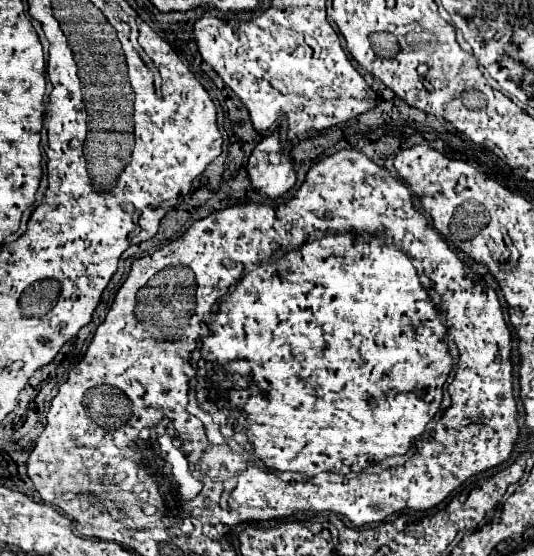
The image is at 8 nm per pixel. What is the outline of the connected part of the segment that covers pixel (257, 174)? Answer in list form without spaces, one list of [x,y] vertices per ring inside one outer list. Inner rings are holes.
[[[274,131],[270,137],[264,137],[252,151],[250,159],[248,159],[248,175],[250,175],[250,181],[254,185],[254,189],[258,193],[262,193],[267,197],[278,197],[290,190],[294,183],[296,183],[296,169],[294,169],[294,159],[290,157],[290,153],[286,153],[280,145],[280,135],[278,131]],[[272,153],[280,153],[280,163],[272,163],[270,161],[270,155]]]

